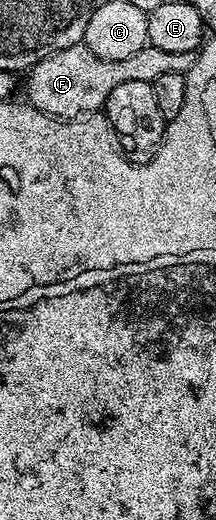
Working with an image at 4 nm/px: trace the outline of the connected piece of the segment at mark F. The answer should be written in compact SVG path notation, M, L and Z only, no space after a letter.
M84 43L73 45L30 66L25 74L25 100L49 117L76 121L80 117L97 114L115 87L123 83L153 83L160 79L160 75L186 74L197 58L195 51L160 51L160 47L152 47L148 43L136 51L136 55L128 55L128 59L100 59L100 55L93 53Z

